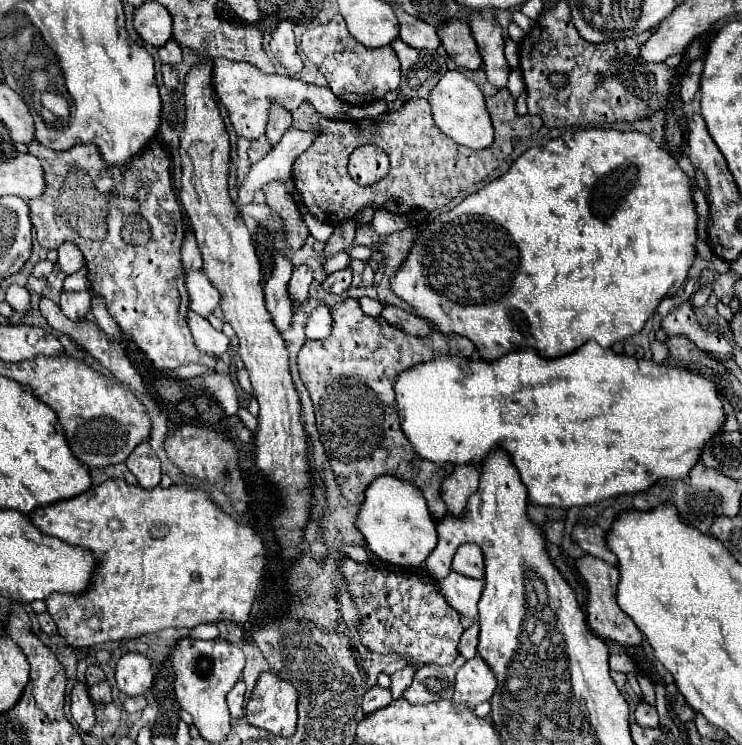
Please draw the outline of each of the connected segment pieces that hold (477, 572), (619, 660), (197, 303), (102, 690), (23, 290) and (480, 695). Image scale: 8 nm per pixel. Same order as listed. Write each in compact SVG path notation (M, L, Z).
M462 544L452 562L452 570L470 578L484 578L484 556L476 544Z
M620 652L620 654L610 656L610 668L628 674L628 672L634 672L634 662L632 662L632 658L628 654Z
M202 270L186 274L186 288L190 294L190 310L200 316L208 316L222 300L222 294L210 284L208 276Z
M102 680L102 682L94 684L94 686L90 686L88 694L90 694L90 698L92 698L94 702L100 702L100 704L110 704L110 702L112 702L108 680Z
M8 286L6 290L6 302L18 310L18 312L30 312L30 292L26 286Z
M474 656L472 660L466 660L466 664L456 674L454 684L454 702L468 704L470 708L476 708L480 702L486 702L492 698L496 690L496 676L492 668L482 660L480 656Z

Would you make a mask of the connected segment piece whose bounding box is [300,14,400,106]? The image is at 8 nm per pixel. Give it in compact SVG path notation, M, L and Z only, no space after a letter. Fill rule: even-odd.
M336 14L328 24L310 28L302 34L302 52L308 60L326 76L330 90L350 106L362 106L366 102L382 100L386 92L400 86L400 62L392 46L366 48L358 44L346 30L346 22Z

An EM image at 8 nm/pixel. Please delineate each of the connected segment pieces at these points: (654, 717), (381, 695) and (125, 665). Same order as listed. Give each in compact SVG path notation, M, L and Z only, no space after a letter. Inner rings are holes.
M644 700L638 704L634 716L636 716L636 722L642 724L642 726L650 726L650 728L658 726L658 712L656 712L656 708L652 704L644 702Z
M374 686L374 688L370 688L370 690L364 694L362 710L364 710L364 714L372 714L372 712L388 706L390 702L392 702L390 690L384 690L384 688L380 688L380 686Z
M128 652L116 664L116 686L128 696L144 694L154 680L152 664L144 654Z

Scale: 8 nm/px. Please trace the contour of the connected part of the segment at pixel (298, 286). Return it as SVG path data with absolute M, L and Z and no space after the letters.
M298 266L294 268L292 272L292 278L290 278L290 284L288 284L288 292L290 296L304 304L306 298L308 298L308 288L312 284L312 268L310 266Z

